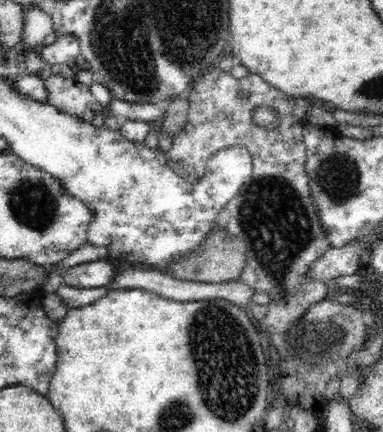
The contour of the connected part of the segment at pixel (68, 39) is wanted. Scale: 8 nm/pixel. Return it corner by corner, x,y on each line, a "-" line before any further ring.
72,33
57,36
50,46
40,47
40,53
50,68
53,64
66,64
74,73
89,69
88,61
81,53
79,38

